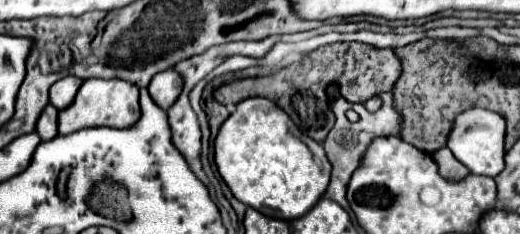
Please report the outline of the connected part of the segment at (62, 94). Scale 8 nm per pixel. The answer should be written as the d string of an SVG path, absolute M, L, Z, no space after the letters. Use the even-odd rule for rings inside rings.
M66 76L62 80L58 80L56 84L52 84L50 88L50 104L58 110L64 110L72 104L78 88L82 86L82 80L76 76Z

